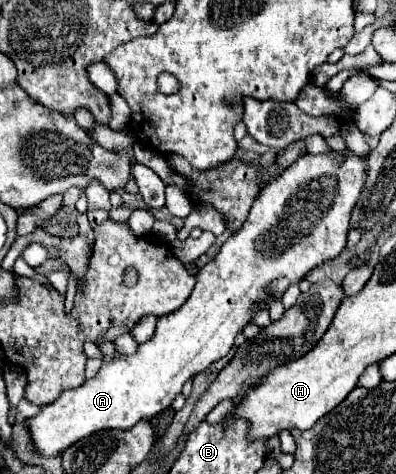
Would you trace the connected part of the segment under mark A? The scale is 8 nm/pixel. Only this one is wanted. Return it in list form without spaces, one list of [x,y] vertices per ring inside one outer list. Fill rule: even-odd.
[[[344,148],[340,152],[328,154],[306,154],[296,160],[288,170],[284,170],[278,178],[268,182],[268,186],[254,200],[250,214],[242,224],[242,230],[234,232],[232,238],[228,238],[220,248],[216,260],[200,270],[198,282],[184,306],[180,306],[172,314],[158,318],[154,338],[140,344],[134,354],[104,356],[102,368],[94,378],[86,380],[78,388],[64,390],[56,402],[44,406],[34,418],[28,420],[36,450],[42,456],[54,456],[98,430],[128,430],[138,420],[152,418],[168,408],[186,380],[206,370],[214,360],[228,354],[236,334],[250,322],[254,314],[254,304],[258,300],[266,302],[266,294],[270,290],[276,292],[276,296],[282,296],[290,284],[298,284],[306,272],[326,260],[336,258],[346,248],[346,238],[350,230],[348,222],[364,190],[366,170],[368,158],[358,156],[350,148]]]

